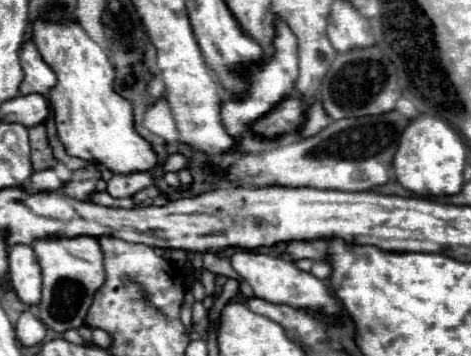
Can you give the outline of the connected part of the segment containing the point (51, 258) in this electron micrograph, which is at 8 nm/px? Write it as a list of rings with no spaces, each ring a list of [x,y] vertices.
[[[61,238],[33,242],[39,266],[43,270],[43,298],[39,302],[39,318],[47,328],[65,332],[79,328],[93,302],[95,292],[103,286],[103,250],[95,238]]]

